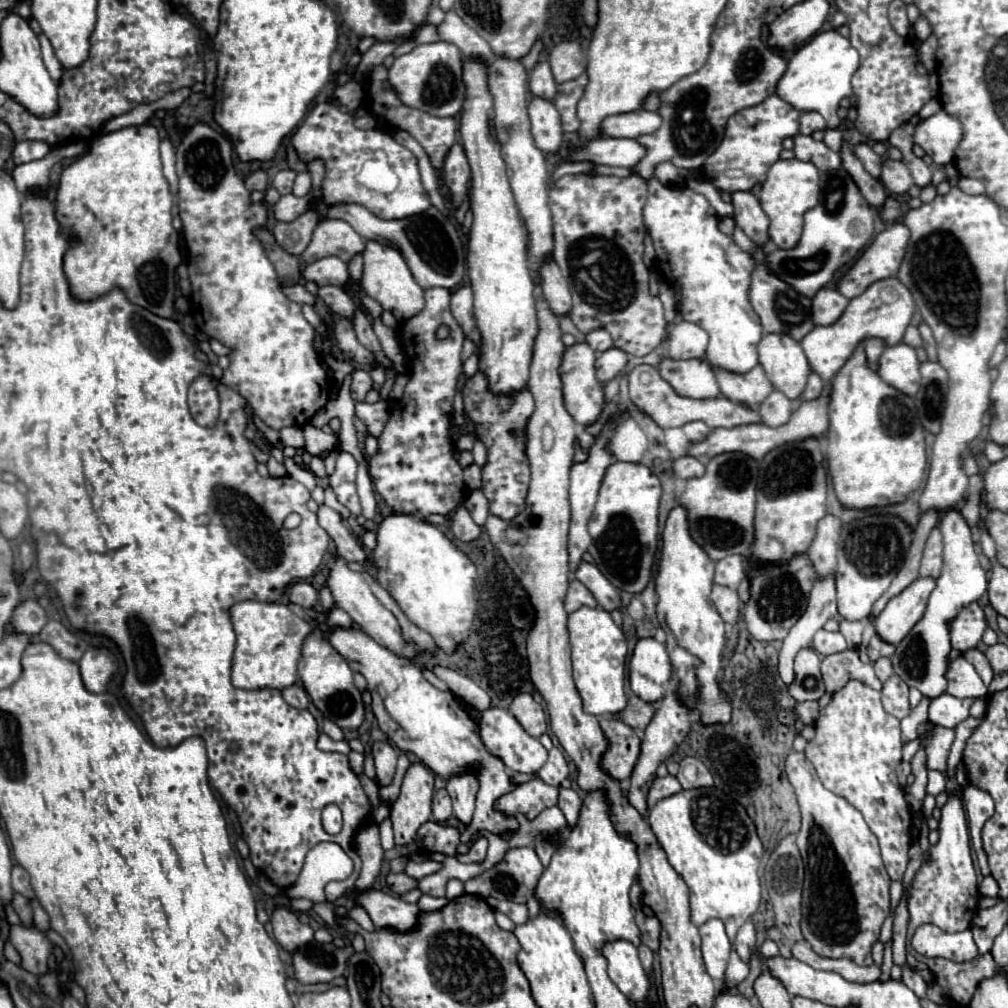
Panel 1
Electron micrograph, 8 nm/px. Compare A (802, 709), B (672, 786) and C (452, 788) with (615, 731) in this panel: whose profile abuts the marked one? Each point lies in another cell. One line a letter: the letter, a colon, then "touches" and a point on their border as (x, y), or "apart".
A: apart
B: apart
C: apart

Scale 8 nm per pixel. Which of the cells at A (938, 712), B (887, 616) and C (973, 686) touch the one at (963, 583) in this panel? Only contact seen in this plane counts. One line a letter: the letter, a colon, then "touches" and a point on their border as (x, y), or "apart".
A: touches (937, 696)
B: touches (922, 613)
C: touches (946, 677)

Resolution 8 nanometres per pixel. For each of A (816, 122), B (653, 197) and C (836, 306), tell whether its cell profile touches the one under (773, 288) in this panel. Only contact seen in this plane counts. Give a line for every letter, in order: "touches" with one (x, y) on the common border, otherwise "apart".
A: apart
B: touches (750, 301)
C: touches (811, 311)

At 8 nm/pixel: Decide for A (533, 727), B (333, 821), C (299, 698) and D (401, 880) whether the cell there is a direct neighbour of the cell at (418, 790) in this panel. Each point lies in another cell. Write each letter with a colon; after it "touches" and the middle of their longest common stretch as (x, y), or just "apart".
A: apart
B: apart
C: apart
D: apart

